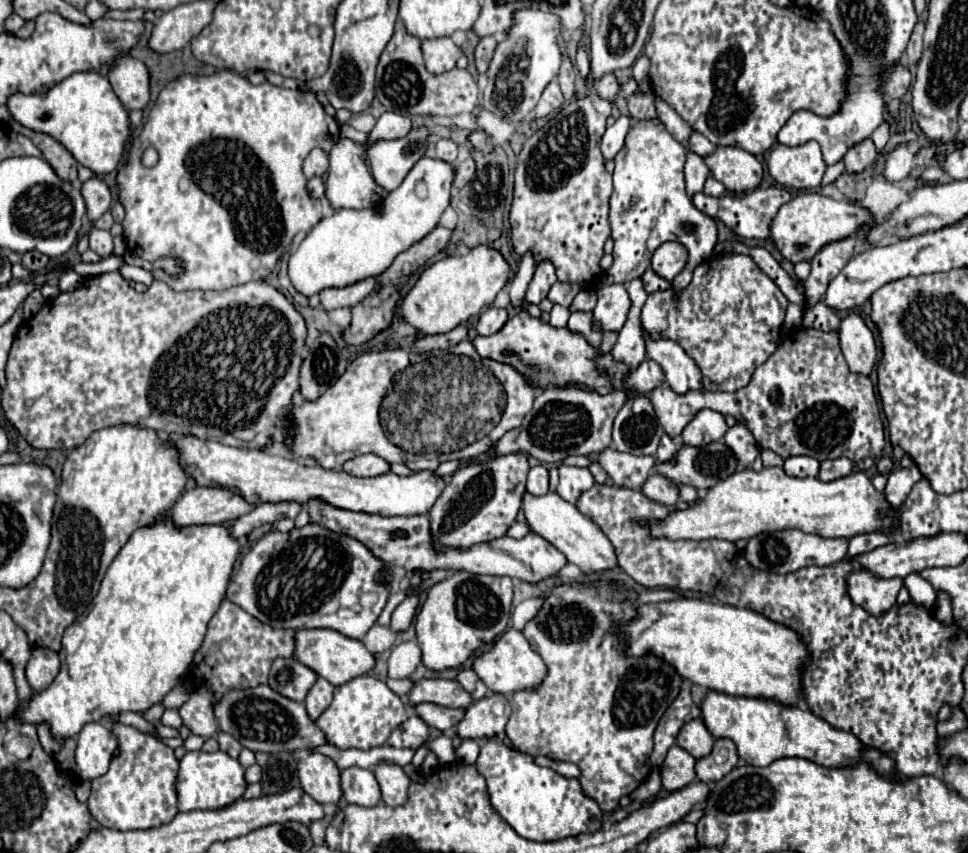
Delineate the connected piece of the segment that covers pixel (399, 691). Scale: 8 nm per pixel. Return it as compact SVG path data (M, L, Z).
M387 678L385 684L387 684L397 696L405 696L405 694L413 688L413 682L411 682L409 678L405 678L405 680L393 680L393 678Z

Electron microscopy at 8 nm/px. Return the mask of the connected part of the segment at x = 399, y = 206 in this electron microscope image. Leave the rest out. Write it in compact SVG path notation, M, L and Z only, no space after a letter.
M425 156L411 168L403 184L397 190L393 190L381 206L369 210L337 210L337 214L323 218L299 244L297 252L289 258L289 278L295 290L301 292L303 296L313 296L325 288L345 288L365 278L381 276L393 264L397 254L405 252L407 248L423 240L437 226L439 216L449 206L451 184L453 184L453 166Z

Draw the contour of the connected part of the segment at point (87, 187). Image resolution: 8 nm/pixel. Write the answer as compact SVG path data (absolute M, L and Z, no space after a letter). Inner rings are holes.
M93 176L83 184L81 194L87 204L87 218L91 222L97 222L109 210L109 204L111 204L111 194L107 184L97 176Z

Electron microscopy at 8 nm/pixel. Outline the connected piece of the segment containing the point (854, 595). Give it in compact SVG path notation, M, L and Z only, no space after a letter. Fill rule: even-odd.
M857 568L849 574L849 596L851 600L867 608L867 612L887 612L895 604L899 590L903 588L901 578L879 578L867 568Z

